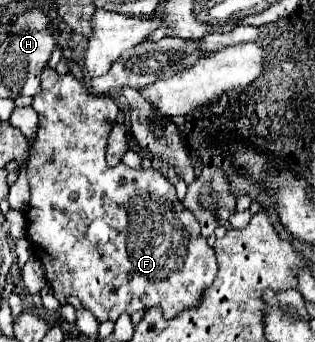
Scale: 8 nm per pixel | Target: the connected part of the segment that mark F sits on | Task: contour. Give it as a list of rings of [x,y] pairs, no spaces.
[[[44,66],[42,70],[42,92],[34,96],[34,102],[32,102],[32,108],[36,110],[40,122],[38,122],[38,134],[36,134],[36,142],[32,146],[32,152],[30,152],[30,162],[28,162],[28,180],[30,180],[30,201],[26,210],[26,238],[32,242],[32,252],[34,256],[44,264],[44,270],[46,270],[46,280],[50,284],[50,288],[54,290],[54,296],[60,304],[68,304],[68,298],[74,296],[80,300],[82,308],[90,310],[98,322],[116,322],[118,316],[122,312],[126,314],[132,314],[136,310],[146,310],[146,308],[152,308],[152,306],[160,306],[162,312],[164,312],[164,318],[174,318],[178,316],[182,310],[186,308],[194,308],[200,304],[202,300],[202,294],[204,290],[212,284],[214,276],[216,276],[216,256],[214,256],[214,250],[208,246],[208,240],[202,238],[200,234],[200,224],[196,220],[194,214],[186,212],[186,208],[182,206],[182,202],[176,198],[176,188],[168,182],[168,178],[154,170],[154,168],[140,168],[140,170],[132,170],[124,164],[118,164],[114,168],[110,168],[106,164],[106,148],[108,148],[108,134],[112,130],[112,126],[116,124],[116,116],[118,116],[118,106],[112,98],[108,96],[96,96],[96,94],[90,94],[84,84],[72,76],[72,74],[62,74],[58,76],[54,68],[50,66]]]

